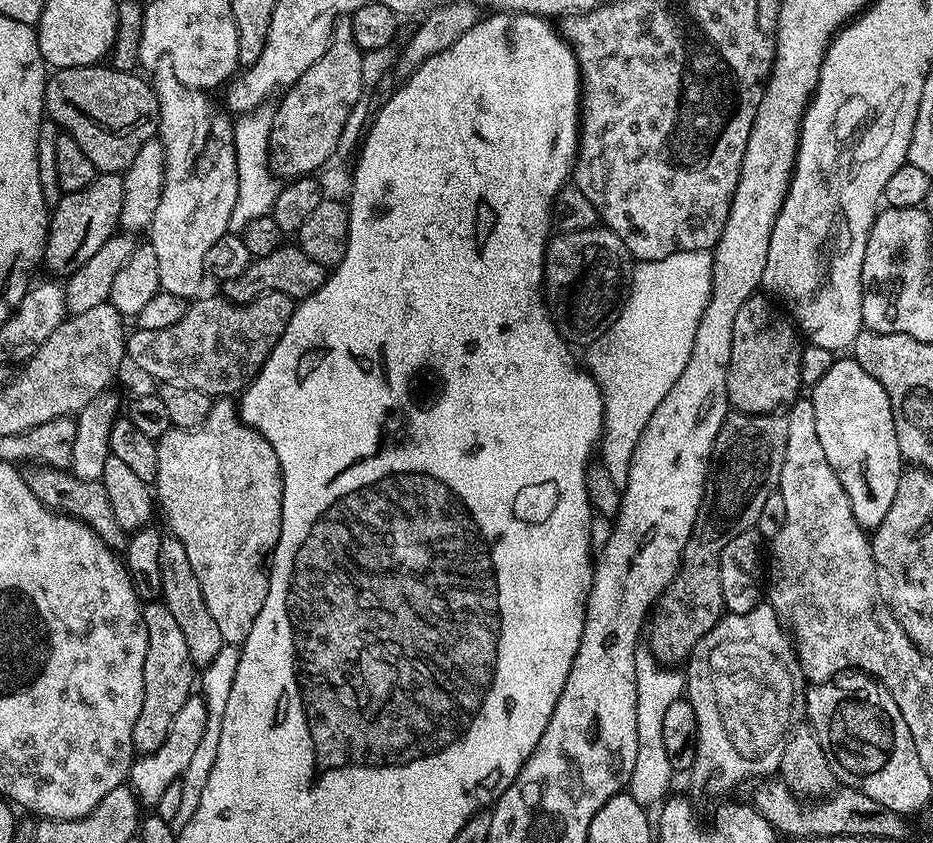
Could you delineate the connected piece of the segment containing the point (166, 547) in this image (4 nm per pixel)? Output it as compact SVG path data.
M162 535L158 567L162 569L162 590L160 591L162 602L170 610L170 614L174 614L178 627L182 629L193 665L203 670L206 666L210 666L210 662L214 662L215 655L218 654L218 650L224 648L225 643L218 625L206 607L206 598L202 598L202 586L198 586L198 574L194 574L194 566L190 566L190 558L186 558L186 550L176 536Z

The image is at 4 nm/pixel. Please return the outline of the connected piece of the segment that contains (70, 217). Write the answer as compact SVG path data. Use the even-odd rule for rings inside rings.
M115 172L97 174L86 186L77 192L65 192L54 205L48 221L48 242L44 245L43 267L48 267L53 277L67 278L82 262L88 261L98 250L102 242L117 235L122 214L124 197L124 177Z

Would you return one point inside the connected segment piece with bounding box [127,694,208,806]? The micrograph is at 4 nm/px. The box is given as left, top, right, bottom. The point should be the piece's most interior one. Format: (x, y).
(152, 772)

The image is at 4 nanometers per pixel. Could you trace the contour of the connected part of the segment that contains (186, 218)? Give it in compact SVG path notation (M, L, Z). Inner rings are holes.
M164 74L154 80L154 87L156 105L160 107L158 139L164 147L164 185L162 198L158 198L158 210L154 210L154 218L146 229L146 240L154 246L154 255L158 257L161 289L175 296L192 298L200 292L200 283L206 277L206 250L210 250L210 246L214 246L214 242L218 242L218 238L228 232L230 214L238 195L234 124L223 107L220 109L212 105L208 97L211 95L207 91L188 88L171 74Z

